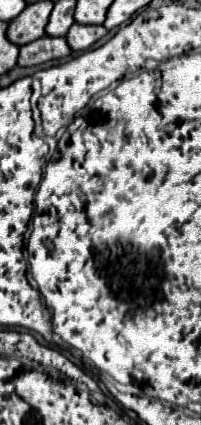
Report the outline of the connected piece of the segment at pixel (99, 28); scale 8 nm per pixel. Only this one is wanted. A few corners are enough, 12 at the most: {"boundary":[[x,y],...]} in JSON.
{"boundary":[[77,25],[67,33],[73,51],[89,49],[107,29],[103,25]]}

